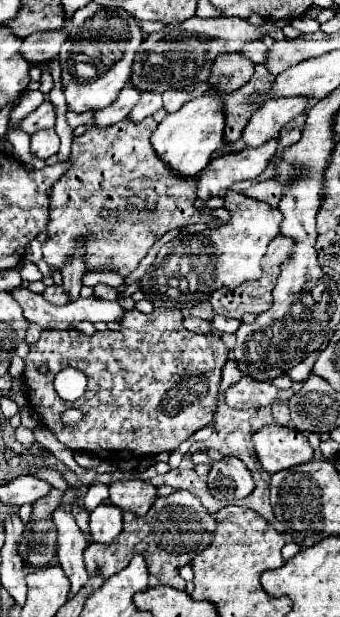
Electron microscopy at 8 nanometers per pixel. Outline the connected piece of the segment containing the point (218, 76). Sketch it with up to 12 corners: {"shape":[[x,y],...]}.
{"shape":[[221,54],[209,82],[225,92],[247,84],[255,64],[243,54]]}

